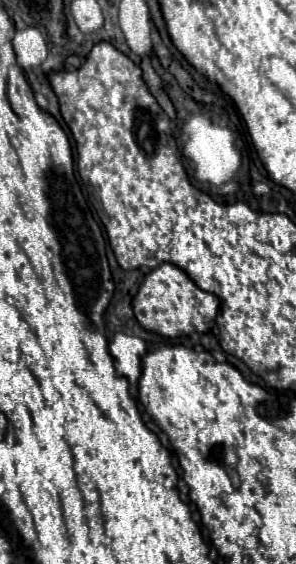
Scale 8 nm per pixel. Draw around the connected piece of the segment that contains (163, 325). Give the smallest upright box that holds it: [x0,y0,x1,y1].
[133,263,219,337]

